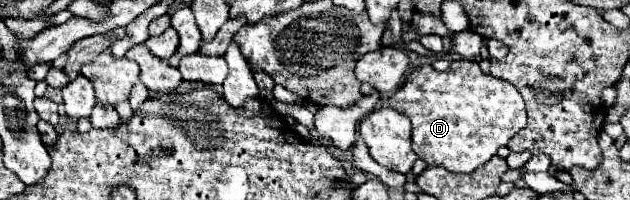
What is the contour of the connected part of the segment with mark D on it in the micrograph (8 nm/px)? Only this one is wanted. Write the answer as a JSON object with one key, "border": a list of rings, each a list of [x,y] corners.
{"border":[[[455,60],[445,72],[437,72],[431,66],[415,68],[405,84],[393,92],[389,106],[409,116],[417,158],[425,160],[427,166],[441,166],[457,174],[471,174],[477,166],[491,160],[527,124],[519,90],[485,74],[475,60]]]}

